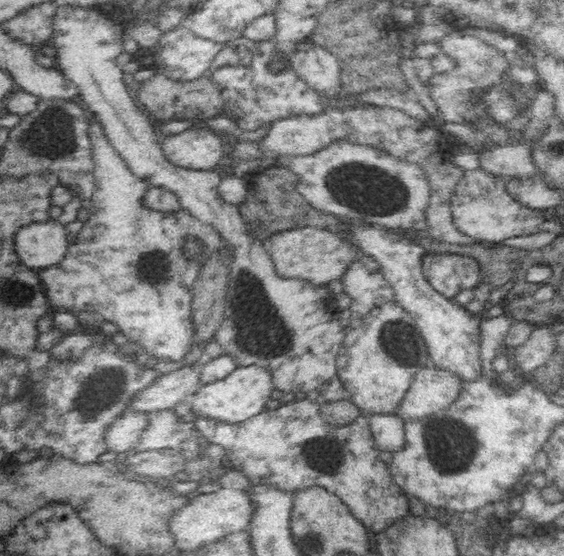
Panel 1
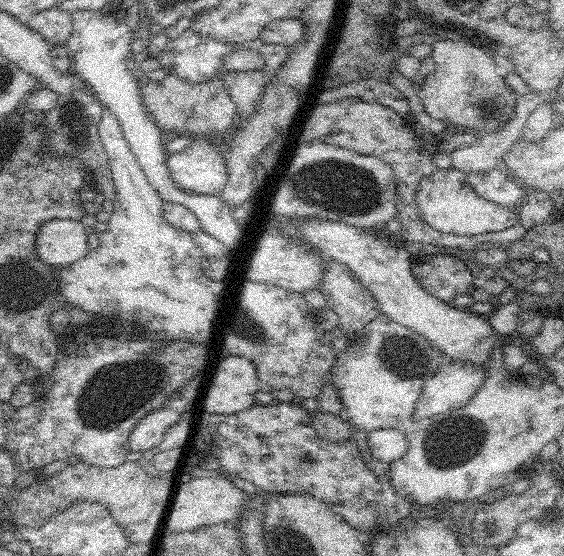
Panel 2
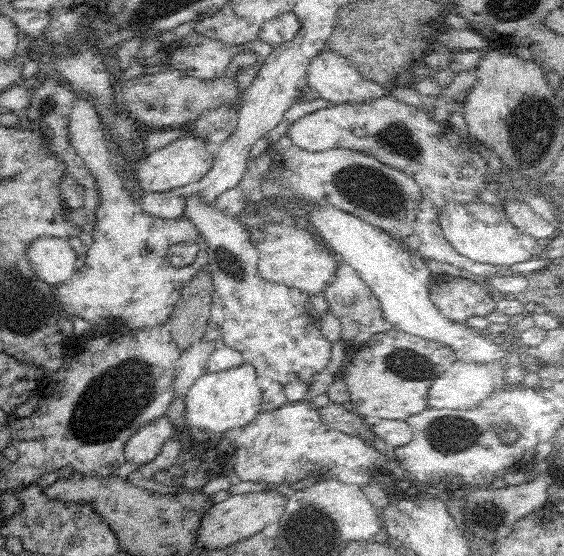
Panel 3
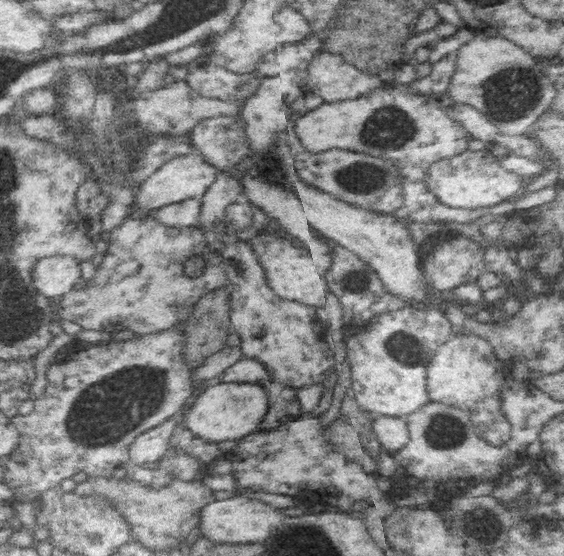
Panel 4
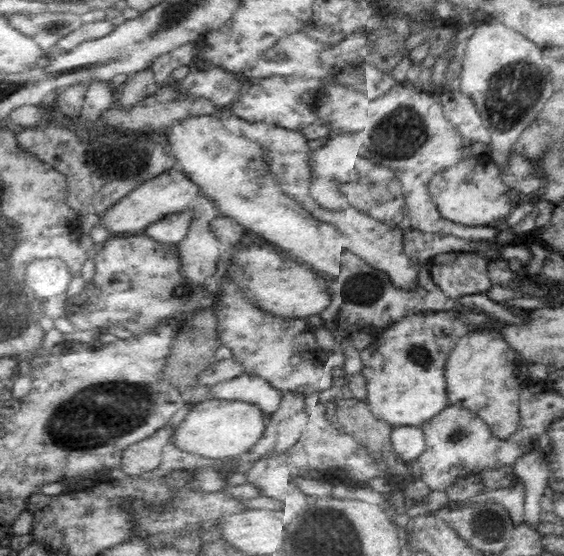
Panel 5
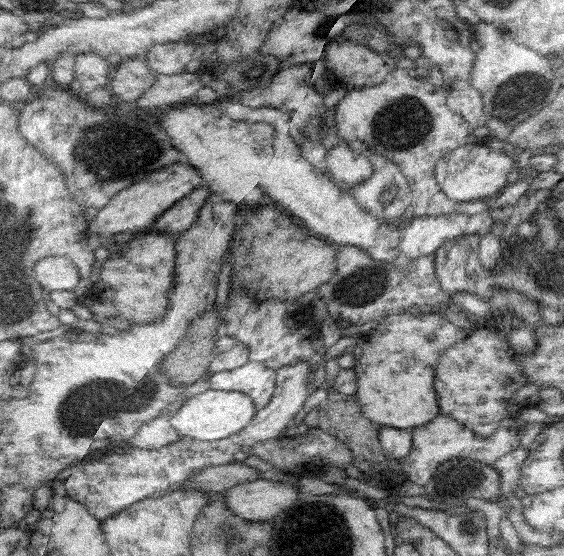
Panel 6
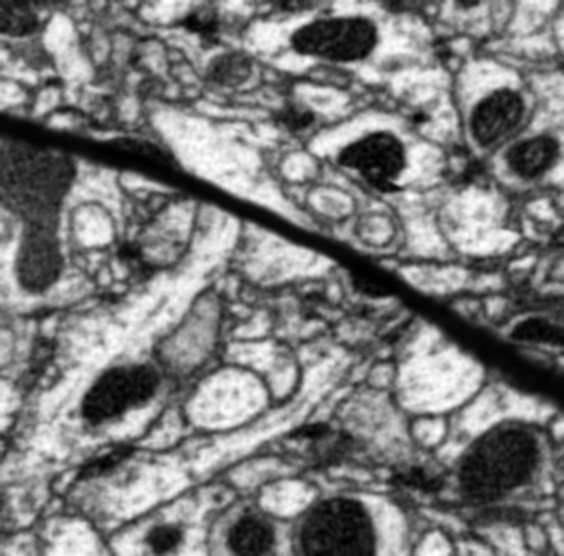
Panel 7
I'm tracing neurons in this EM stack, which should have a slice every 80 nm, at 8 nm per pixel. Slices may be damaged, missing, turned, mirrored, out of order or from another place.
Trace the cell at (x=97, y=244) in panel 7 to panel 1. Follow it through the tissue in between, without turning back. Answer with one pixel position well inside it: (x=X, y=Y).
(x=38, y=247)

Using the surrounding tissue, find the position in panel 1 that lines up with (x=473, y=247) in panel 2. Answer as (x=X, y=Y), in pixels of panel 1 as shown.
(x=498, y=250)

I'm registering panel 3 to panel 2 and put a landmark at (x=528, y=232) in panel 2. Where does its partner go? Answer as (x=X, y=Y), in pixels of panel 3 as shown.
(x=552, y=264)

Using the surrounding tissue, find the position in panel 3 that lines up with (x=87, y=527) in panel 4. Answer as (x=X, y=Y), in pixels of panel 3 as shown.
(x=72, y=528)

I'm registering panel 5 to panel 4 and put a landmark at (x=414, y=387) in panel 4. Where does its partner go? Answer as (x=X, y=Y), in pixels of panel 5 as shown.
(x=428, y=391)

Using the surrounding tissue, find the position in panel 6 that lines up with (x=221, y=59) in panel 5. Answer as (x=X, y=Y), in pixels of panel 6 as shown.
(x=221, y=58)

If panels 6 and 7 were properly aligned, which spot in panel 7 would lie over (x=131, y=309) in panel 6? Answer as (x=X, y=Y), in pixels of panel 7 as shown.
(x=157, y=263)

